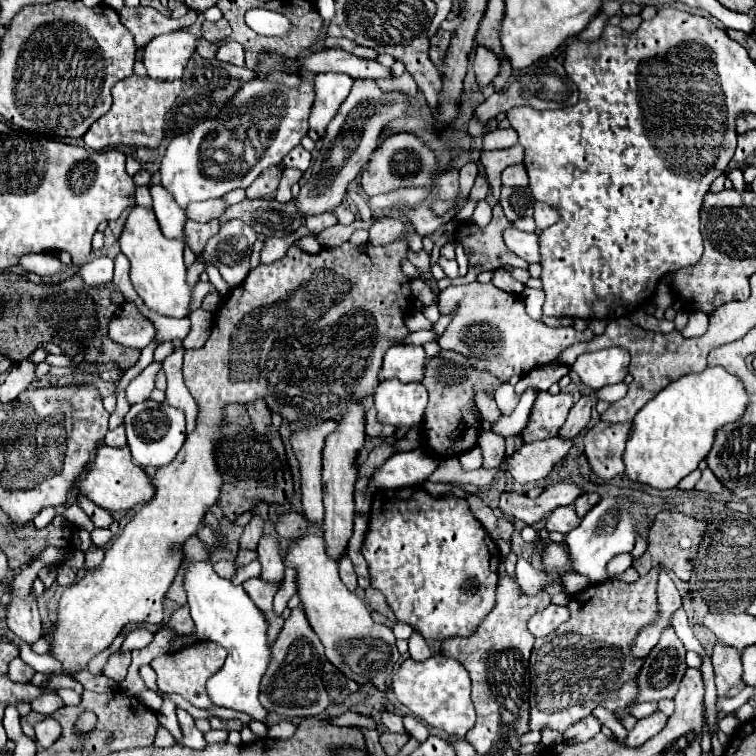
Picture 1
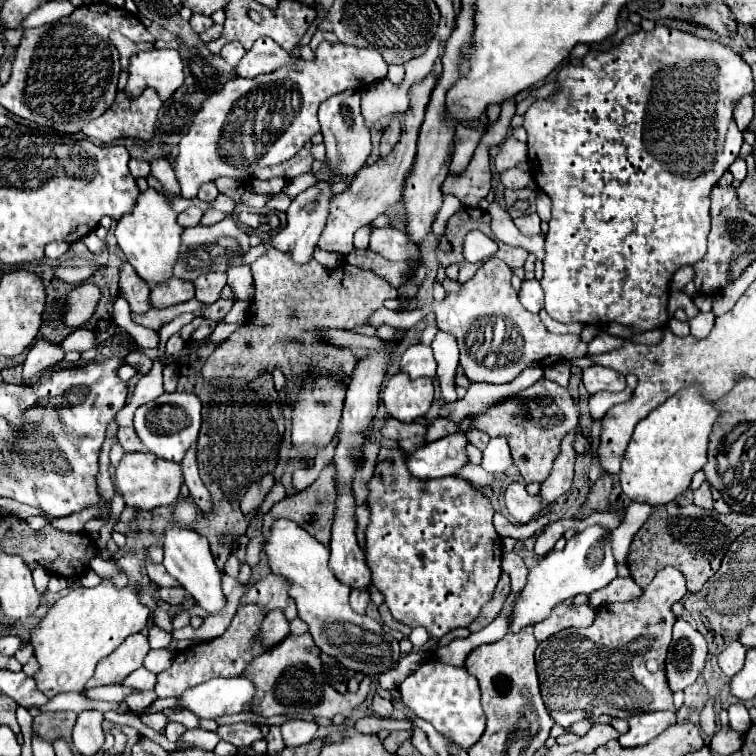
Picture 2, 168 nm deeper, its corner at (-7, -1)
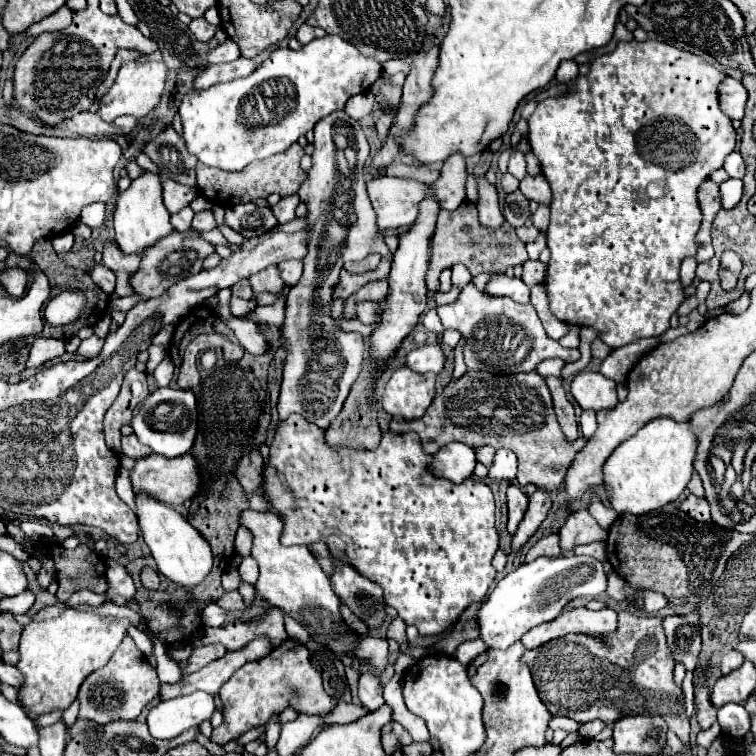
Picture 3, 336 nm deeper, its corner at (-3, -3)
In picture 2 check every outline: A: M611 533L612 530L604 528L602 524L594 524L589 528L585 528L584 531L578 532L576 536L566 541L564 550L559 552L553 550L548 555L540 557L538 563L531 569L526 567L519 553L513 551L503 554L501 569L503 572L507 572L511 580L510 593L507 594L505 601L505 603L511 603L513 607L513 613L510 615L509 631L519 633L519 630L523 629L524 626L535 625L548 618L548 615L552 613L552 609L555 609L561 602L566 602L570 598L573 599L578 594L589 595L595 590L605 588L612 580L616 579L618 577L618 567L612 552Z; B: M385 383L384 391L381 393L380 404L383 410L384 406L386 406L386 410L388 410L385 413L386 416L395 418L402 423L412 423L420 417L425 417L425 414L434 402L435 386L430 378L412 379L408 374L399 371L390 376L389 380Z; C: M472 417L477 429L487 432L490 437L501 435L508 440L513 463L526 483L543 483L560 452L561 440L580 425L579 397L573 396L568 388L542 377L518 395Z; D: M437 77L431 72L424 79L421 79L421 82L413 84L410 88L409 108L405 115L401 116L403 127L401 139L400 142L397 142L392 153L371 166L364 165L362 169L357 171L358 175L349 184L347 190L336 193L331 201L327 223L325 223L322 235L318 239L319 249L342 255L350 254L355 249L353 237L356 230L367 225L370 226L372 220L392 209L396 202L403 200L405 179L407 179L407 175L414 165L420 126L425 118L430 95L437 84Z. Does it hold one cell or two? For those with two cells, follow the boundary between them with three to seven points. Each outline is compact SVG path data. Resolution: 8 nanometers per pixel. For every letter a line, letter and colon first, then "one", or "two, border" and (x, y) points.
A: two, border (529, 569), (526, 583), (512, 604)
B: one
C: one
D: one

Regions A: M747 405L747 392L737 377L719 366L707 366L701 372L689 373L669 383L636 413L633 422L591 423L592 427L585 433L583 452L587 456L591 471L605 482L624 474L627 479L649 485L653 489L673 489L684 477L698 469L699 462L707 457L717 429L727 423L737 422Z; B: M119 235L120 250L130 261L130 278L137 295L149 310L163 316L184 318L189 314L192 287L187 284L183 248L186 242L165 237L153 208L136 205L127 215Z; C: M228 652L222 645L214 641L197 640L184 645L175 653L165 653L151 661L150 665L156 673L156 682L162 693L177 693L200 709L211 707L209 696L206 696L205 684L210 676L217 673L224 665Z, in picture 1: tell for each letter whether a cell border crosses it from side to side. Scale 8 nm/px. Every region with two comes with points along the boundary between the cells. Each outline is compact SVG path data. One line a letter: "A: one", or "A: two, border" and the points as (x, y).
A: two, border (632, 422), (628, 430), (625, 448), (622, 452), (624, 473)
B: one
C: one

